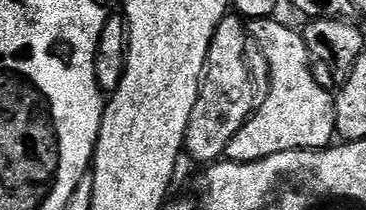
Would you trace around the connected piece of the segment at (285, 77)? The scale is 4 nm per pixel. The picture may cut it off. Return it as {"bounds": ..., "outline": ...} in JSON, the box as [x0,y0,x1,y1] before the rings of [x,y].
{"bounds":[226,19,336,161],"outline":[[[256,19],[251,22],[250,33],[260,44],[268,60],[268,73],[272,82],[268,85],[268,98],[259,102],[248,121],[230,139],[226,157],[230,161],[257,161],[278,151],[295,149],[326,149],[336,137],[336,98],[320,86],[312,74],[314,58],[309,53],[303,36],[277,19]]]}

